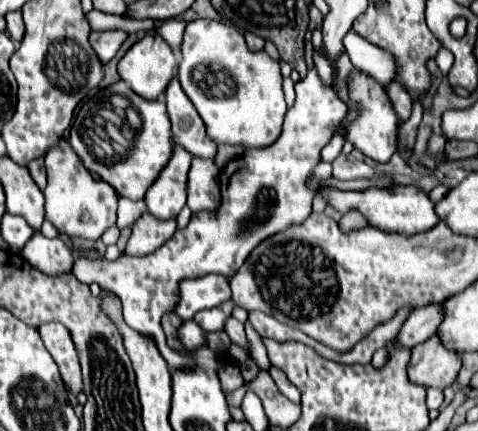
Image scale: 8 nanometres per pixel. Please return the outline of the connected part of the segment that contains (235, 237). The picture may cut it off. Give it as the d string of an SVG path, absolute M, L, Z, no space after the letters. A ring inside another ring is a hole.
M314 69L308 71L308 75L296 83L296 105L288 109L278 141L262 149L246 149L242 157L230 161L222 169L222 203L218 209L194 213L184 229L176 229L164 245L144 257L122 255L116 261L82 261L82 257L78 257L74 275L86 285L98 283L120 297L124 321L132 329L153 337L170 373L194 367L190 355L181 355L169 348L163 330L156 330L161 325L162 315L180 301L180 281L210 273L234 275L238 265L242 265L266 237L290 225L300 225L310 215L314 193L304 181L318 165L320 149L332 137L334 125L344 119L346 109L346 103L318 81L318 73L314 73Z

